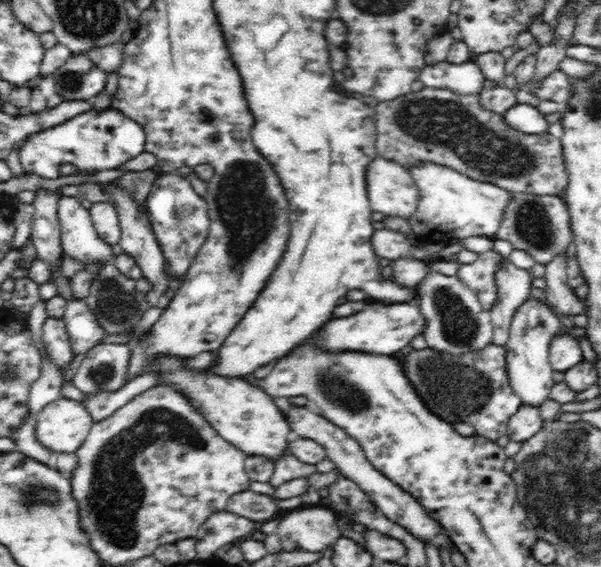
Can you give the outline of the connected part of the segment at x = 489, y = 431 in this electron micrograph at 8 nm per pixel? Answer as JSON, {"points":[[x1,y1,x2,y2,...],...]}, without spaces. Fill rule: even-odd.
{"points":[[494,343,487,347,460,353,459,355,450,355,444,351,434,350,430,347,421,350,412,350,404,362,402,368,406,368,408,380,412,380,412,386,420,394,420,398,427,404,428,410,440,416,440,419,448,423,458,421,472,424,477,434,495,442,504,436,508,431,510,418,516,414,516,410,523,404,521,398,511,389,506,364,506,349]]}

